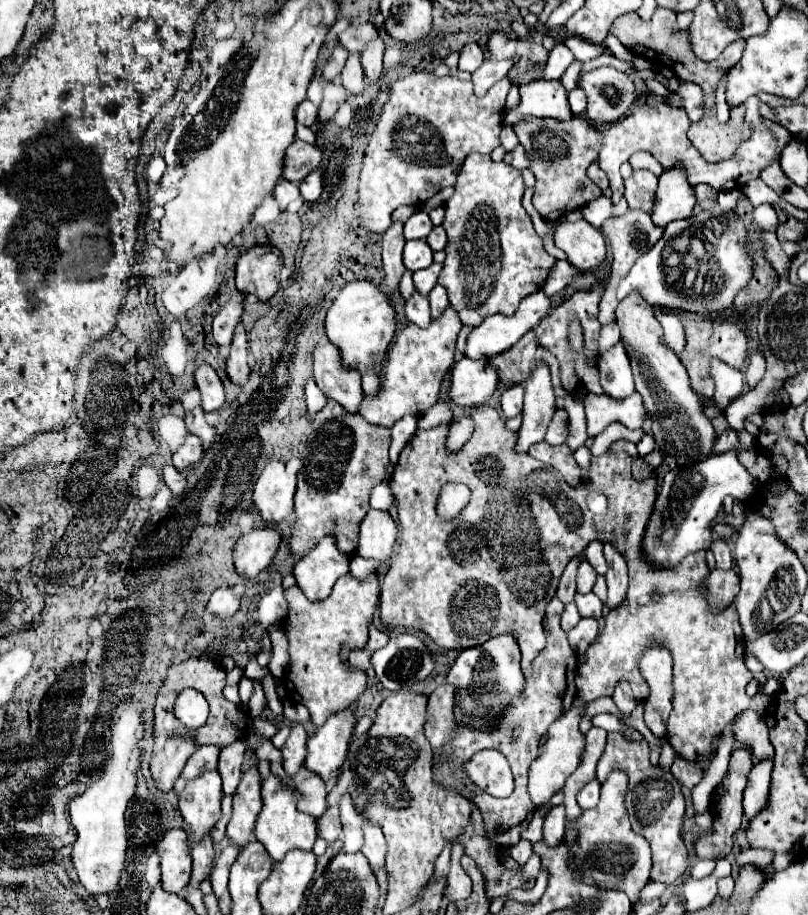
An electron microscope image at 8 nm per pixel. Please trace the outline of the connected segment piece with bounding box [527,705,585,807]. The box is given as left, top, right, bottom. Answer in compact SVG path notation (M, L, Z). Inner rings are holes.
M573 705L569 711L565 711L555 723L551 723L547 731L547 739L543 745L543 753L531 763L529 767L529 795L535 807L541 807L545 801L549 801L557 791L561 791L565 779L579 767L583 751L585 751L585 735L579 731L581 711L577 705Z

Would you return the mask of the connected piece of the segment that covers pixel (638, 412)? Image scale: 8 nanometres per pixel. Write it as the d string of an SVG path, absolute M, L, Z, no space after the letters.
M639 393L625 399L613 399L609 395L585 395L587 413L587 433L591 437L599 435L609 423L621 421L629 429L641 429L645 421L643 401Z

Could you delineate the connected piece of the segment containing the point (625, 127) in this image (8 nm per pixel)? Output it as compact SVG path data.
M751 96L746 100L745 122L752 128L751 139L741 143L741 147L735 151L735 155L727 161L721 161L721 163L707 163L699 155L699 151L693 147L693 143L687 137L689 117L687 117L685 109L681 109L681 107L671 107L671 105L659 105L659 109L635 107L627 117L621 117L619 121L601 125L599 129L603 133L603 143L601 143L601 151L599 151L599 167L609 177L609 189L613 193L613 203L619 203L619 199L623 197L623 179L621 179L619 167L635 151L641 151L641 149L659 157L659 163L663 165L663 169L673 169L673 167L685 169L687 181L691 185L705 183L705 185L713 187L715 191L731 191L731 189L743 187L751 179L757 179L759 173L775 159L775 147L777 147L773 133L769 133L761 125L760 103L757 96Z

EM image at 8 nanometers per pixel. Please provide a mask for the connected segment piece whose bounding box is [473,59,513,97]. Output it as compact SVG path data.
M485 59L483 65L473 71L473 85L475 95L483 97L491 85L495 85L499 79L503 79L509 69L513 67L513 61L499 61L499 59Z

